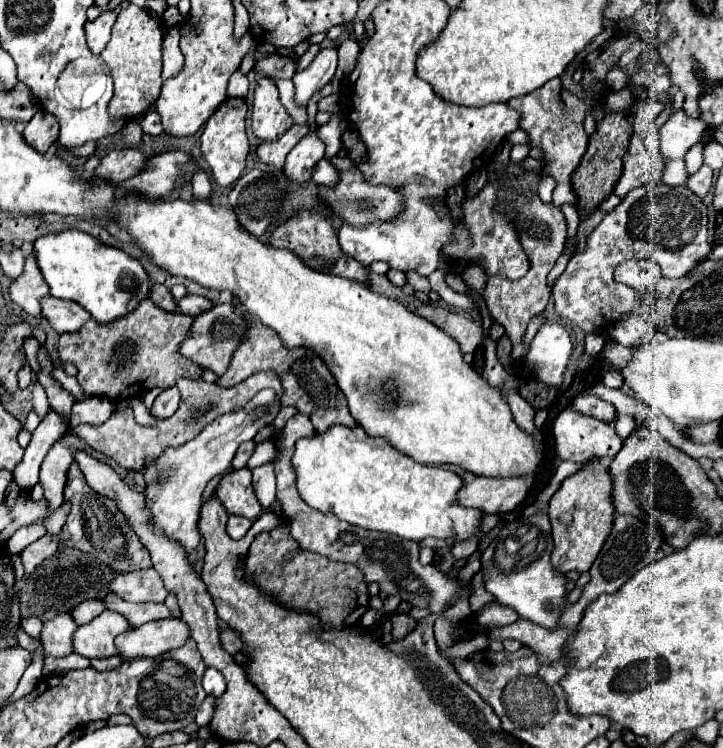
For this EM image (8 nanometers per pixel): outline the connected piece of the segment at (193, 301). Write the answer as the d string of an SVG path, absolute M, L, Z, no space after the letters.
M187 293L181 301L179 301L179 311L183 315L191 315L191 317L197 317L205 311L209 311L213 307L213 303L207 299L207 297L201 297L201 295L191 295Z

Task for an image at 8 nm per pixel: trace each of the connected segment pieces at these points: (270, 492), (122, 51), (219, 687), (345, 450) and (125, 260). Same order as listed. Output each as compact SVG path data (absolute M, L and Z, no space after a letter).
M273 461L253 469L253 489L259 503L267 509L275 501L275 471Z
M129 5L119 13L119 19L113 25L111 41L103 49L101 57L111 69L115 81L115 95L109 103L109 113L115 117L137 117L149 105L155 103L161 91L161 43L163 43L163 25L149 17L145 9Z
M209 667L205 673L203 673L203 687L205 687L205 693L207 695L213 695L213 697L221 697L225 693L225 679L223 675Z
M333 425L327 433L317 433L315 437L305 437L295 443L293 453L293 469L297 473L297 489L301 497L309 503L309 507L325 513L333 513L337 519L347 521L351 525L371 529L371 531L385 531L391 535L399 535L403 539L421 541L427 537L447 539L455 537L459 541L479 535L481 525L481 511L459 507L455 503L463 481L443 467L421 465L407 455L401 455L387 439L383 437L369 437L361 427L349 429L343 425Z
M69 229L39 237L33 245L33 251L39 269L49 283L51 295L79 303L91 315L91 319L101 325L129 315L143 299L149 297L149 275L141 261L121 249L103 245L99 239L83 231Z

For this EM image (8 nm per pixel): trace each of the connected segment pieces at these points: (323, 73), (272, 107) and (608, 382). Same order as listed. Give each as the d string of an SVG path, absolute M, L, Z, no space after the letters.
M337 47L321 49L315 61L305 71L299 71L293 77L297 105L307 105L307 101L333 79L335 69L337 69Z
M259 79L255 87L255 101L253 101L253 115L251 127L259 141L279 139L287 127L293 127L293 119L279 103L279 91L273 81Z
M611 371L611 373L605 373L601 383L605 387L611 387L611 389L621 389L623 387L623 379L621 379L621 373L619 371Z

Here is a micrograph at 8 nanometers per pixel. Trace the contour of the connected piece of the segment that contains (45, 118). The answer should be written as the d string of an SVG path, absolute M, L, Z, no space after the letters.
M43 109L35 113L35 117L25 125L23 139L39 153L47 153L59 135L59 123L53 115Z

